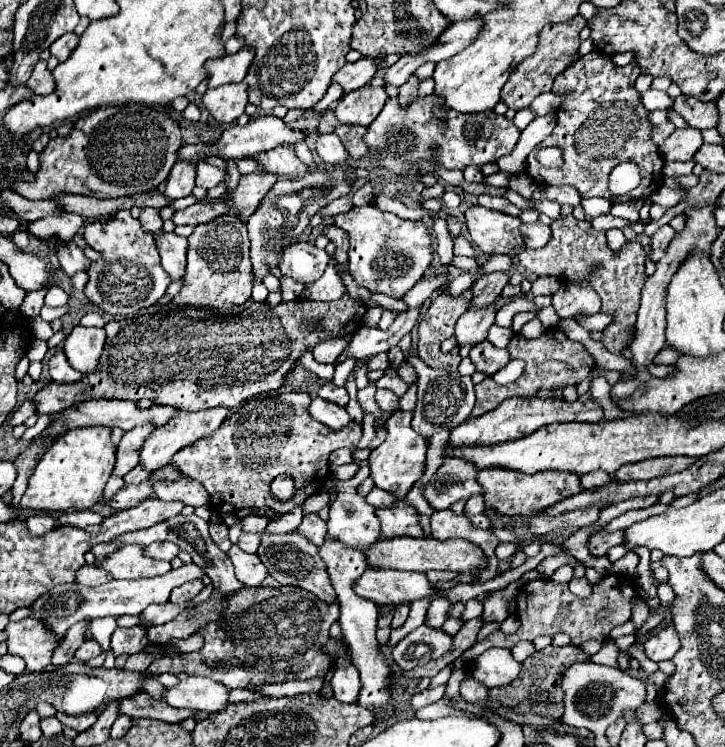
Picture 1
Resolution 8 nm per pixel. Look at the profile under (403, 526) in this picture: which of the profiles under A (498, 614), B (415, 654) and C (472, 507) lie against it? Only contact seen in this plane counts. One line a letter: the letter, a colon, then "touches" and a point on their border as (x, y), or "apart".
A: apart
B: apart
C: apart

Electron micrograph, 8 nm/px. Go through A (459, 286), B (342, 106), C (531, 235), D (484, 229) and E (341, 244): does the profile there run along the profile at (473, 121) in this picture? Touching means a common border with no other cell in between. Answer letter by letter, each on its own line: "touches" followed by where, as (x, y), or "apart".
A: apart
B: touches (378, 114)
C: apart
D: apart
E: apart

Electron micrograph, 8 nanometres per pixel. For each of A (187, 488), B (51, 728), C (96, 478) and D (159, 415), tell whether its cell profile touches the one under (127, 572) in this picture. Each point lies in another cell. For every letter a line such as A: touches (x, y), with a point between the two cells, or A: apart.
A: apart
B: apart
C: apart
D: apart

